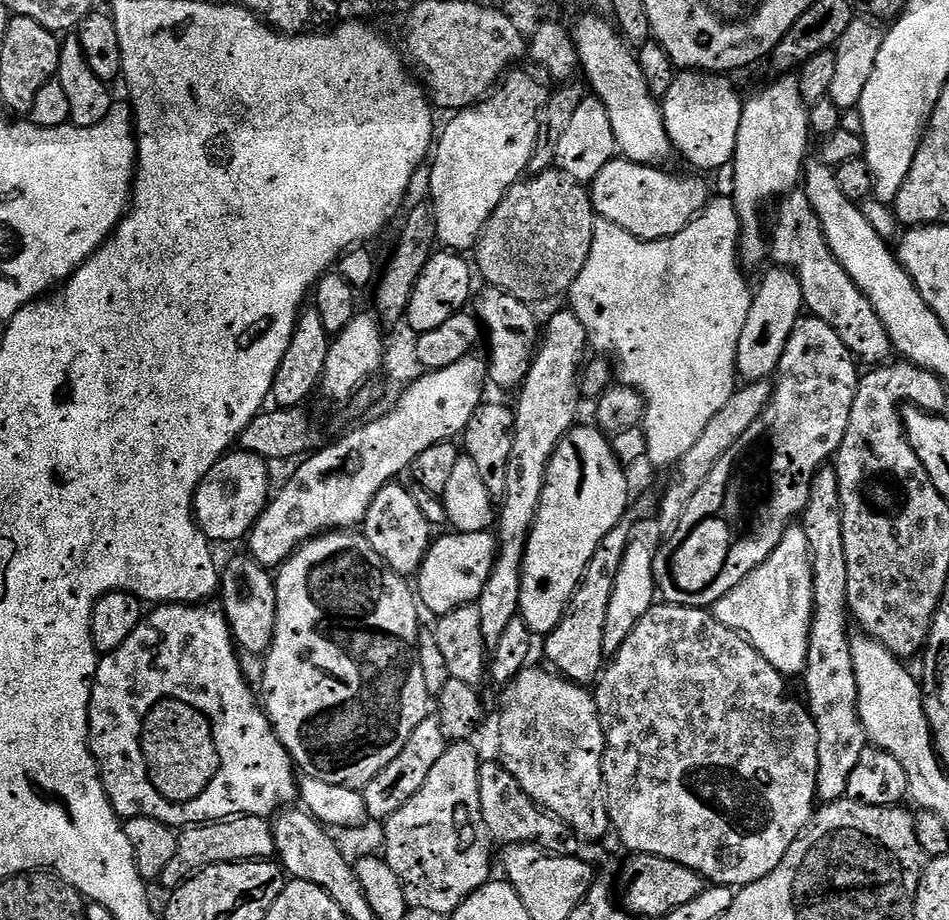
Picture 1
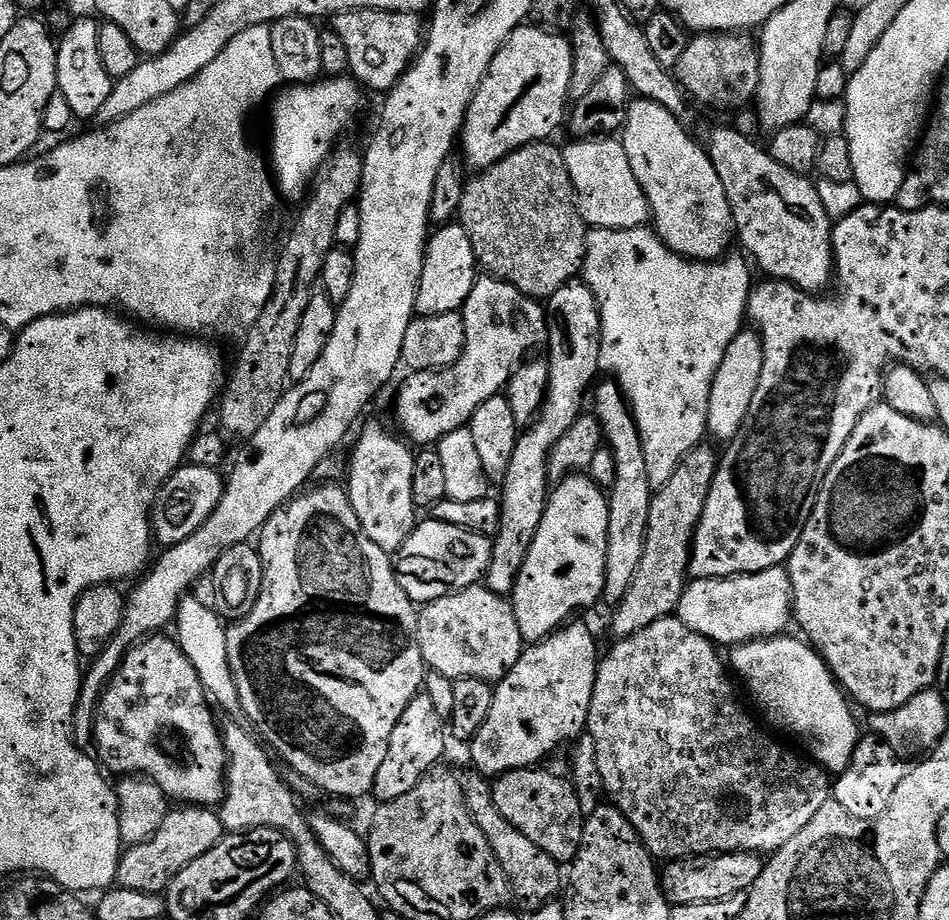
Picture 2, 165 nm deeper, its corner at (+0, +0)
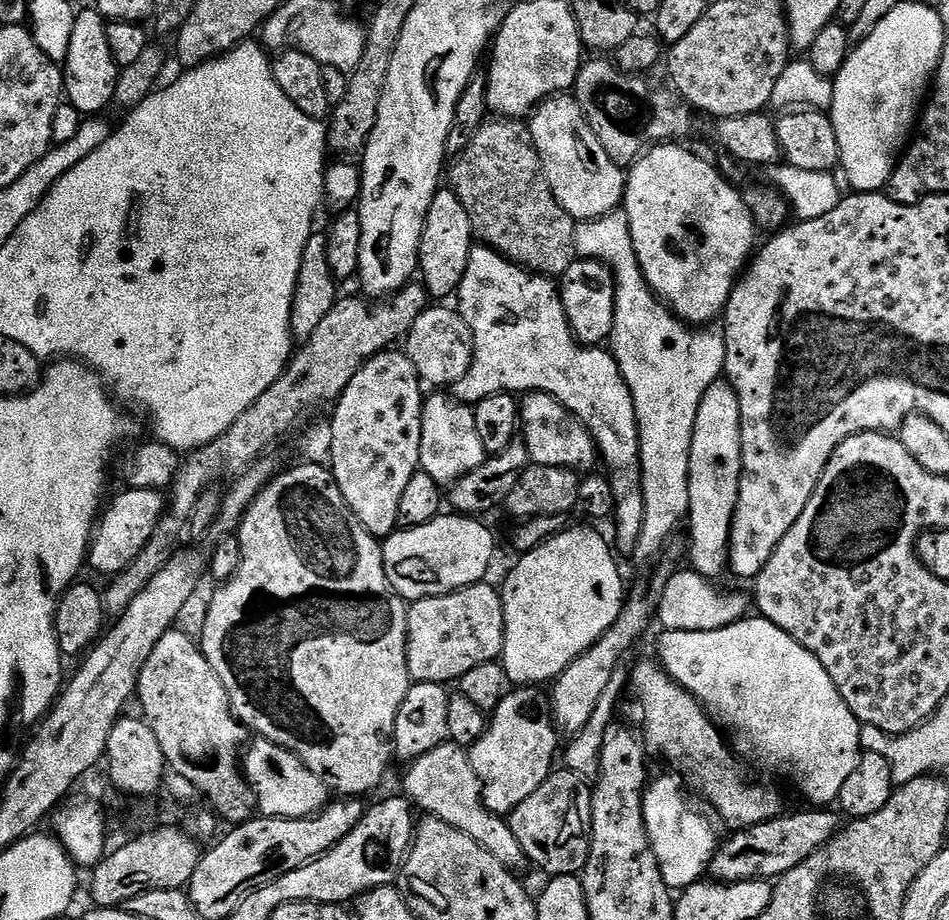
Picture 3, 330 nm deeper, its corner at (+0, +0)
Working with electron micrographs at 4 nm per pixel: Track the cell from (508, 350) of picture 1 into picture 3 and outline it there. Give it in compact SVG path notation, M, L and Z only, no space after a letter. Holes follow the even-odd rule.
M529 392L520 400L519 431L528 446L528 459L532 464L573 470L592 470L598 464L596 443L586 425L550 394Z

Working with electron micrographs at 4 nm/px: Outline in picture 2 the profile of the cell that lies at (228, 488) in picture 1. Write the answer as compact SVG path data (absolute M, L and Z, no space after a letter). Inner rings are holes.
M185 463L176 469L176 473L160 487L156 493L156 498L150 513L152 521L152 534L157 545L161 544L161 549L173 548L175 544L186 542L210 514L222 502L222 494L226 483L223 475L215 468L203 468Z

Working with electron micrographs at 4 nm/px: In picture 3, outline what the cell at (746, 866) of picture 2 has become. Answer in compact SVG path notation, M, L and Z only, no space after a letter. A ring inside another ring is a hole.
M812 810L816 812L792 812L781 814L772 820L755 824L749 828L733 831L728 841L721 843L708 863L707 875L713 881L733 884L743 880L775 881L794 866L798 866L832 839L842 827L839 811ZM789 815L789 816L788 816ZM841 819L841 820L840 820Z

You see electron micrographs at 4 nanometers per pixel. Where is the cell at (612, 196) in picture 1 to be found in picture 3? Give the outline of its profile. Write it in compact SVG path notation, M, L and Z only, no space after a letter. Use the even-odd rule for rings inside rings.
M557 94L545 100L532 113L528 125L539 152L540 167L554 198L558 198L562 210L566 210L573 220L596 220L623 205L625 169L613 162L606 150L602 150L602 142L598 142L598 134L590 130L590 122L586 122L575 95Z

